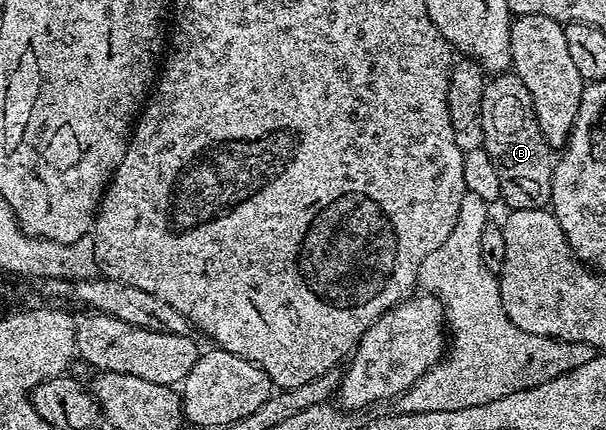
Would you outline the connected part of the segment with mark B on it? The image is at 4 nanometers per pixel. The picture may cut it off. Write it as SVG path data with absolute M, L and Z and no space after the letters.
M504 72L487 78L487 87L481 96L481 112L477 130L483 133L481 146L487 150L489 159L497 170L500 181L500 199L508 202L511 210L542 210L550 207L553 180L553 147L545 140L541 132L541 124L537 124L537 112L533 108L533 96L529 96L529 88L521 84L519 77L513 72Z

